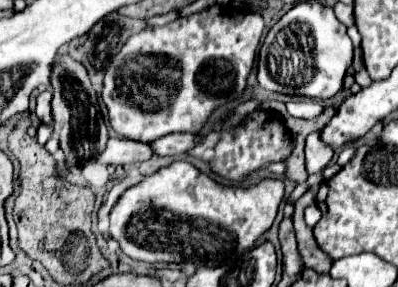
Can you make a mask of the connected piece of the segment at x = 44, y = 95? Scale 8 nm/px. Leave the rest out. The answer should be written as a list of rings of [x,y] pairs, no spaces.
[[[46,90],[37,96],[35,114],[43,124],[53,121],[51,111],[52,91]]]

